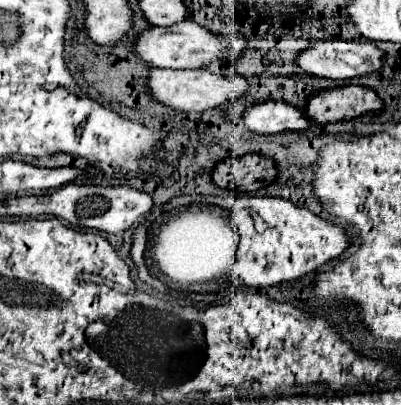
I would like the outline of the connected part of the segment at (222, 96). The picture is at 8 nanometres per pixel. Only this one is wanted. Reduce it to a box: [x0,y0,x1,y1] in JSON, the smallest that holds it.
[148,68,250,112]

